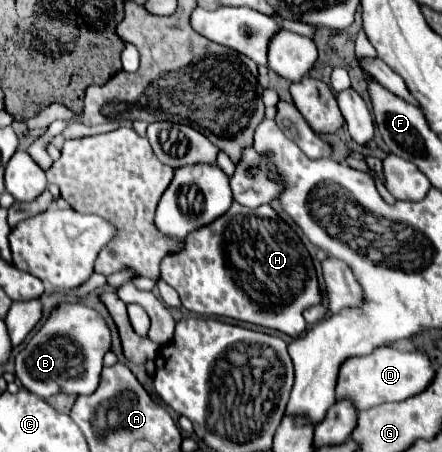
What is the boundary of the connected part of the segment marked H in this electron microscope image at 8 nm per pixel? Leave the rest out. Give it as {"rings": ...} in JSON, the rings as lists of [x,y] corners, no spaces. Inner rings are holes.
{"rings":[[[233,202],[229,212],[225,212],[221,218],[213,220],[201,230],[193,230],[193,234],[189,234],[185,240],[183,252],[167,256],[161,262],[161,278],[177,290],[181,304],[189,312],[199,316],[225,316],[259,324],[279,330],[291,338],[301,336],[307,328],[303,310],[321,304],[323,300],[309,252],[305,250],[297,232],[269,204],[259,206],[257,210],[249,210],[239,202]]]}

